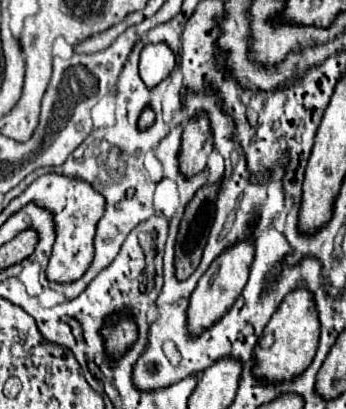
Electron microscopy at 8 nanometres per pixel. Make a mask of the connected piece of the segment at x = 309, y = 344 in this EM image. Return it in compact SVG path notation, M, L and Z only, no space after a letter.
M296 288L284 296L282 304L272 314L270 322L266 324L262 336L256 344L254 374L266 382L272 382L272 384L286 382L286 380L302 374L316 354L318 338L320 338L320 320L318 320L314 296L306 288Z

